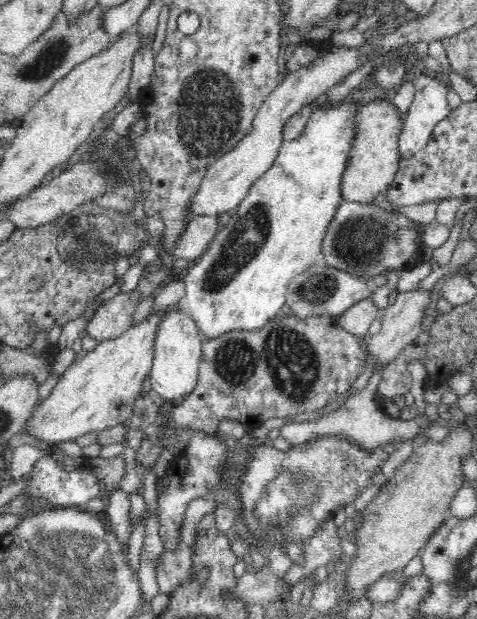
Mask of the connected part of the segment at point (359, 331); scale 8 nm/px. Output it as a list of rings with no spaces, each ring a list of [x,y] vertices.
[[[363,299],[355,305],[347,308],[341,315],[338,315],[338,323],[350,333],[363,339],[367,338],[369,328],[382,312],[377,308],[372,299]]]

